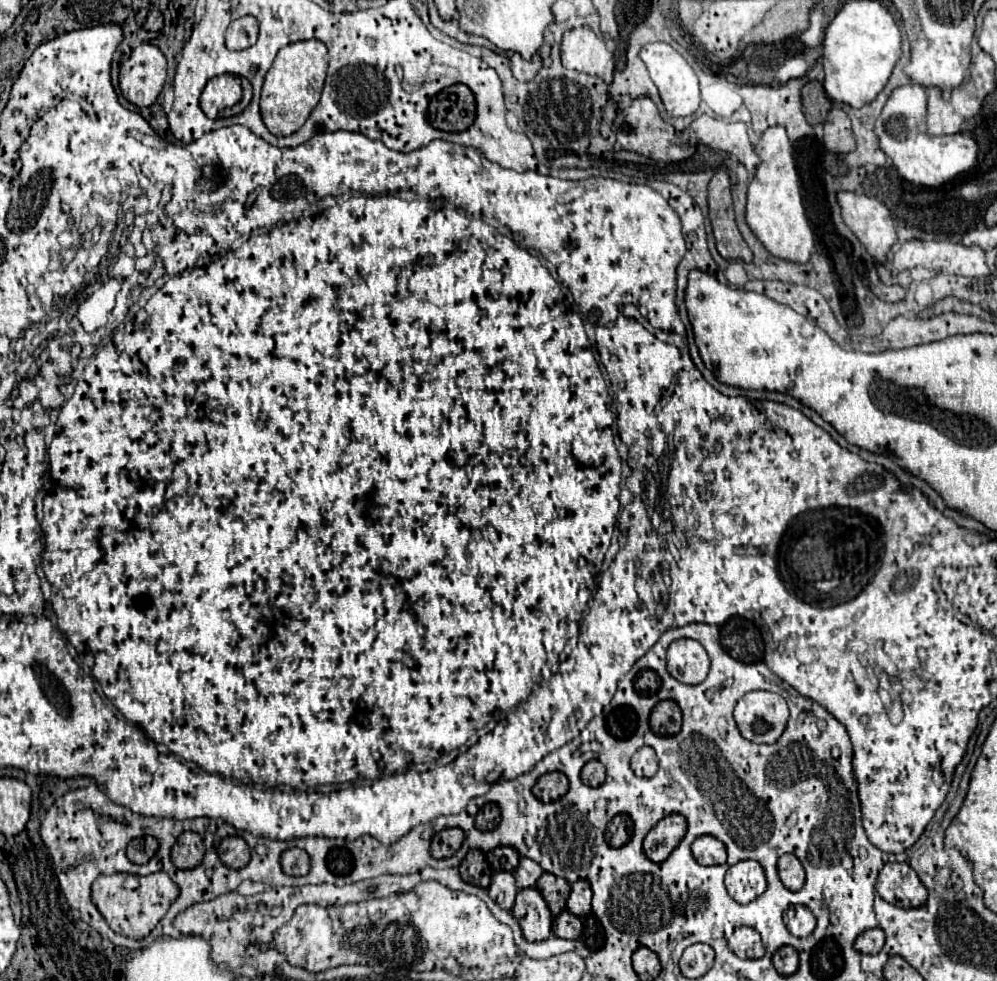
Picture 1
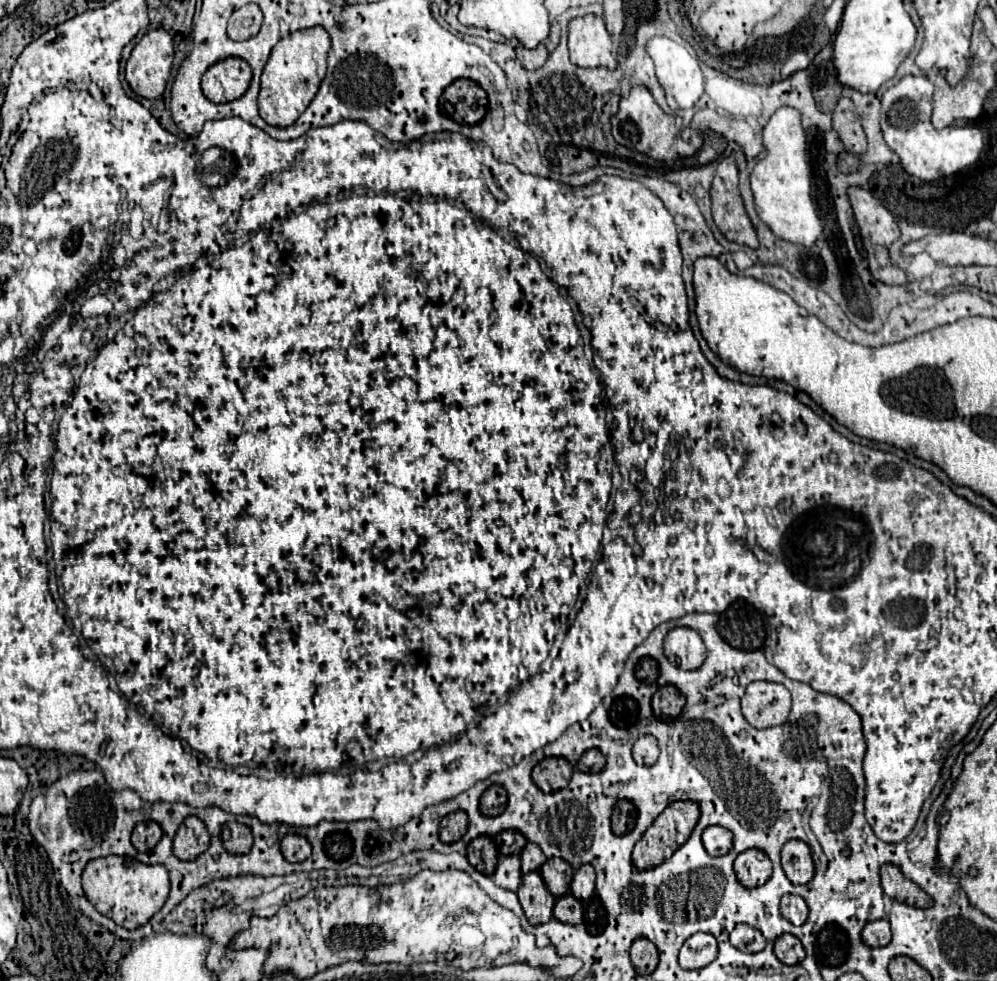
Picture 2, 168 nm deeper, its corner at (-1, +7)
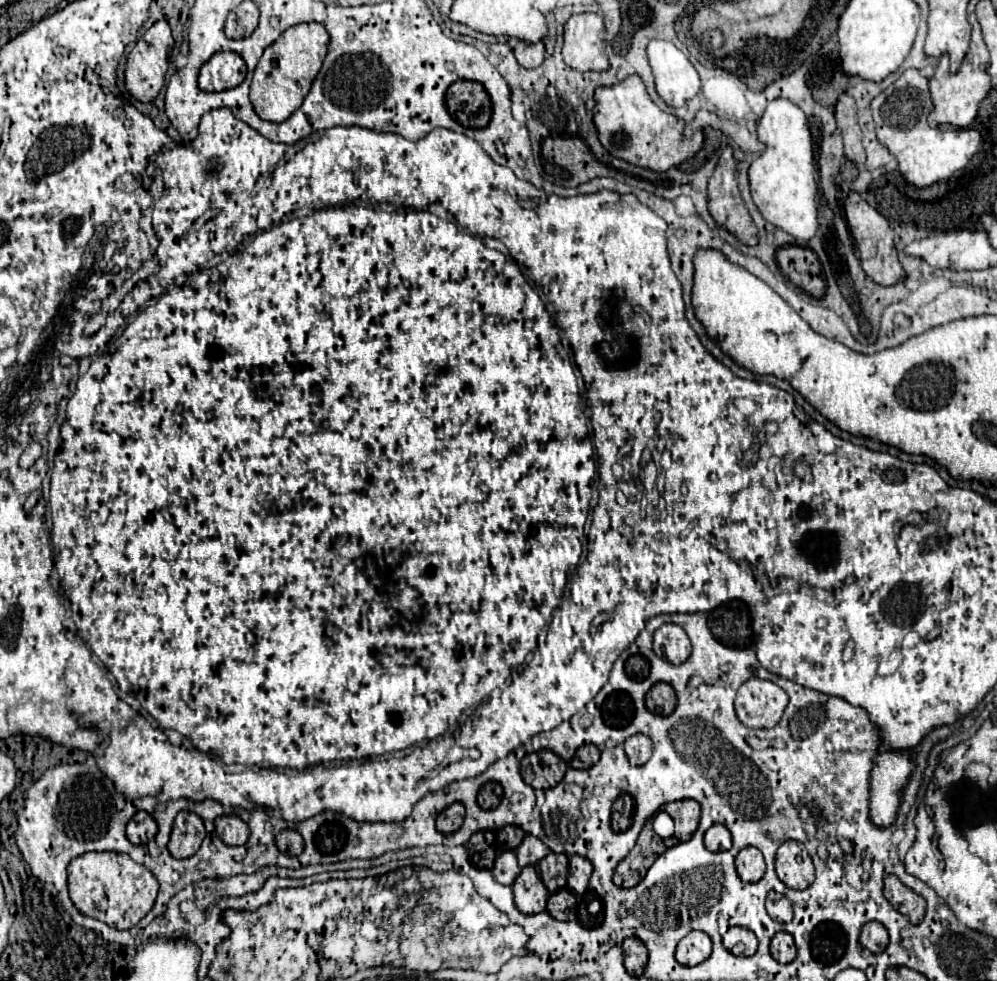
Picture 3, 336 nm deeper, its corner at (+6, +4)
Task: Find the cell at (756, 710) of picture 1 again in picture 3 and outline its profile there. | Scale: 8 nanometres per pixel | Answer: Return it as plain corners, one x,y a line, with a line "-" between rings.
748,679
738,689
734,707
738,719
750,729
774,727
788,705
788,695
772,681

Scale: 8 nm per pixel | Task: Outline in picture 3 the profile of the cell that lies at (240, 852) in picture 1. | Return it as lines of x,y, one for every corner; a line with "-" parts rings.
222,815
216,819
216,835
226,845
244,845
248,841
248,825
236,815

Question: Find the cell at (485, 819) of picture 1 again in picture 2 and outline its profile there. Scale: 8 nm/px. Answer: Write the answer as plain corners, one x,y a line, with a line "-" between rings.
493,784
491,788
487,788
487,792
483,792
479,808
481,808
483,814
493,816
499,806
505,806
505,802
507,802
507,792
505,792
505,788
499,786
499,784

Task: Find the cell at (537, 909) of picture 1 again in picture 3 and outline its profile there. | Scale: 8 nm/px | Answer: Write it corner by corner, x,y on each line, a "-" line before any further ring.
524,867
522,873
516,877
512,891
514,891
514,903
520,913
534,915
546,909
548,891
544,883
540,883
536,867

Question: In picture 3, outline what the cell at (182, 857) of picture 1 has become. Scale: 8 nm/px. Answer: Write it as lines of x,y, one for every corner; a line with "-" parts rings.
180,811
174,819
174,829
170,835
168,851
174,859
192,857
200,849
204,837
206,837
206,831
204,831
202,819
194,813

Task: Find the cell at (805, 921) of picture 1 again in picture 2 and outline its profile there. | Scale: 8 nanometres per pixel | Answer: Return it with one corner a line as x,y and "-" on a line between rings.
787,894
787,896
783,896
783,900
781,900
781,914
783,914
789,922
793,922
795,926
801,926
801,924
807,920
809,910
807,910
807,904
805,904
805,900
803,900
801,896

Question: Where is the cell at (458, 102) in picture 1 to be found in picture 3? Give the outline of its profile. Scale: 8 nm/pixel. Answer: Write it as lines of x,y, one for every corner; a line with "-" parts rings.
456,81
446,93
448,113
462,127
486,127
492,115
492,105
486,89
476,81

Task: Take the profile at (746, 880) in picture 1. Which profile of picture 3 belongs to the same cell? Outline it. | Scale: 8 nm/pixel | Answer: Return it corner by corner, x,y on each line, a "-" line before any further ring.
746,847
736,855
736,871
744,883
756,883
762,879
766,865
764,857
756,847

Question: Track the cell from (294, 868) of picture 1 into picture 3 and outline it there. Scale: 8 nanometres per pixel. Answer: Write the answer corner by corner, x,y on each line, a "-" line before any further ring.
284,829
276,835
276,847
284,855
300,855
304,851
304,841
302,841
302,835
298,831

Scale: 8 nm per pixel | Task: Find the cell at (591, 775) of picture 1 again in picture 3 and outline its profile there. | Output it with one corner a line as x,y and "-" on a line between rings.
582,745
576,755
570,761
570,767
574,769
590,769
592,765
596,765
600,759
600,751
596,745

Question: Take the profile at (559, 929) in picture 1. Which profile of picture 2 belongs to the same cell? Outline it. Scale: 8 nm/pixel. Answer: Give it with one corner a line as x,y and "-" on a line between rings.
567,894
567,896
557,898
553,916
565,924
581,924
583,922
583,906
579,900
575,900
575,896

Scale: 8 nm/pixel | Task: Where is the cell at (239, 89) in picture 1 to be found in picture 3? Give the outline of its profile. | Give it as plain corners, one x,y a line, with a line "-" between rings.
232,51
216,53
202,65
198,85
206,93
220,93
238,87
246,77
246,63

